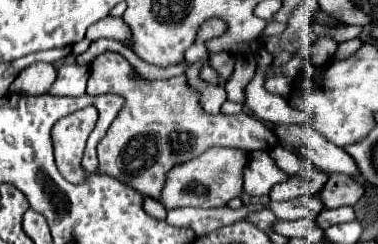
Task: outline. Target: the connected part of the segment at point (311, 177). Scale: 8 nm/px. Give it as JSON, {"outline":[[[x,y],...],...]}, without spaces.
{"outline":[[[307,168],[295,176],[289,176],[289,180],[279,182],[271,188],[269,198],[283,202],[283,200],[293,200],[299,196],[309,196],[309,194],[317,194],[325,182],[327,182],[327,174],[319,172],[317,168]]]}

